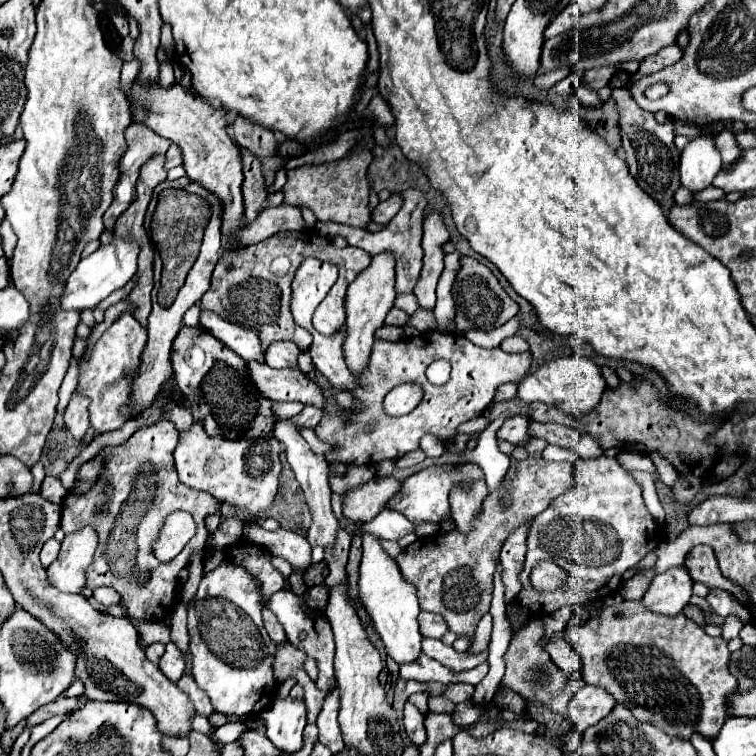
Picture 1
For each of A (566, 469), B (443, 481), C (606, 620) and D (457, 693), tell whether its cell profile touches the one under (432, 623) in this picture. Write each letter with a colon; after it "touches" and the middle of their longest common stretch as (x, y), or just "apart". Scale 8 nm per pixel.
A: touches (438, 614)
B: apart
C: apart
D: apart

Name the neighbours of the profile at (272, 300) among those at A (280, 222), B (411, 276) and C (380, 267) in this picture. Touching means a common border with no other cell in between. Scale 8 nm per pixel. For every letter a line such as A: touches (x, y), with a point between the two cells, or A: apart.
A: touches (271, 236)
B: touches (361, 249)
C: touches (346, 291)

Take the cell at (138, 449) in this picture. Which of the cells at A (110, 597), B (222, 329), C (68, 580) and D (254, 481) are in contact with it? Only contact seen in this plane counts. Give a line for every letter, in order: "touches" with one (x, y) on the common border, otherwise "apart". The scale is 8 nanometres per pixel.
A: touches (114, 590)
B: apart
C: touches (95, 548)
D: touches (180, 479)

